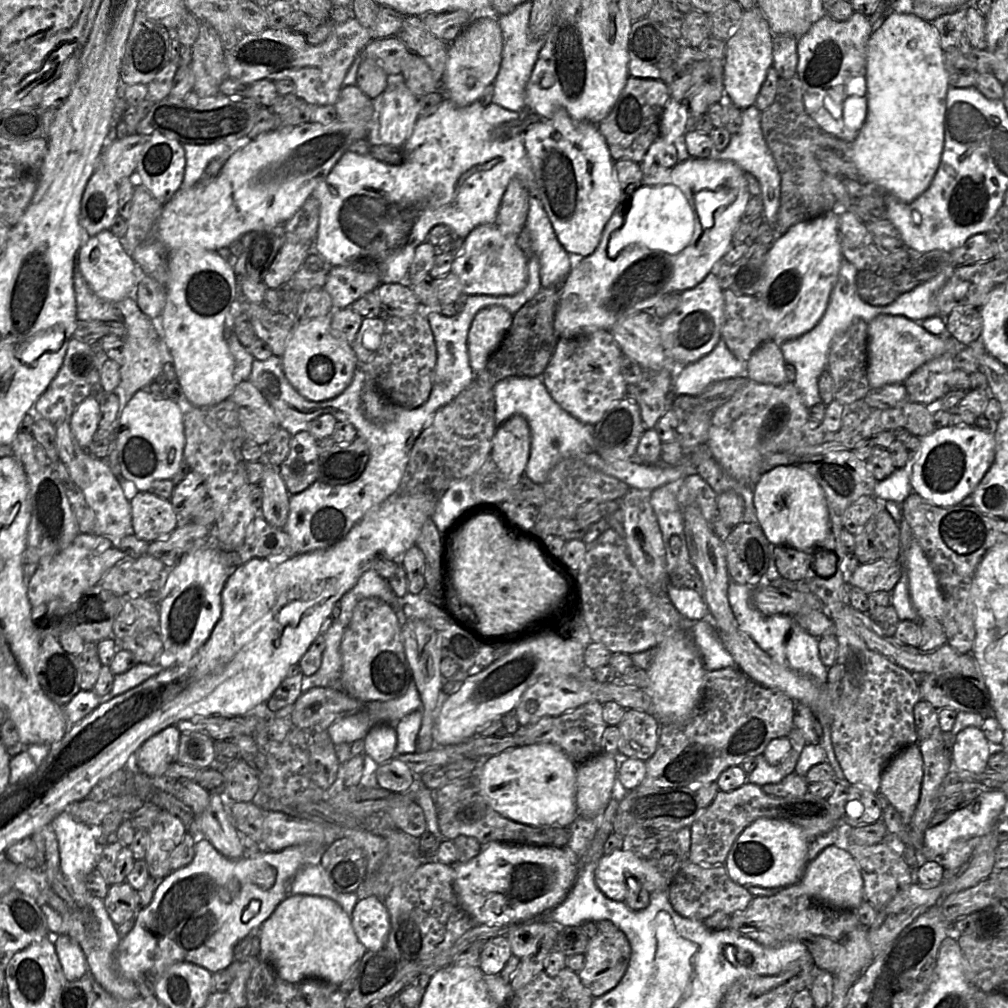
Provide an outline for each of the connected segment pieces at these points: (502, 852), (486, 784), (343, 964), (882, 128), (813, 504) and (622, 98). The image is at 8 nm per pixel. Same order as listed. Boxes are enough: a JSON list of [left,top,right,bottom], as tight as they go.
[[453,842,579,926],[476,743,577,827],[259,894,366,986],[850,14,949,203],[754,465,829,551],[598,76,670,161]]

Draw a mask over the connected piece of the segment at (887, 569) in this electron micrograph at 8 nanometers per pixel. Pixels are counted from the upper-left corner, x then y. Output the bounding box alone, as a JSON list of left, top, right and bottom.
[847,560,903,595]

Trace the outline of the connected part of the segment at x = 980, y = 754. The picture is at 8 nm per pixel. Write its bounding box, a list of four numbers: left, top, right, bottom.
[951,726,994,772]

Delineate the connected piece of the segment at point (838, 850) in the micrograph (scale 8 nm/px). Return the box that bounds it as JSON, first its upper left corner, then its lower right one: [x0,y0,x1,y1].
[799,846,865,910]

